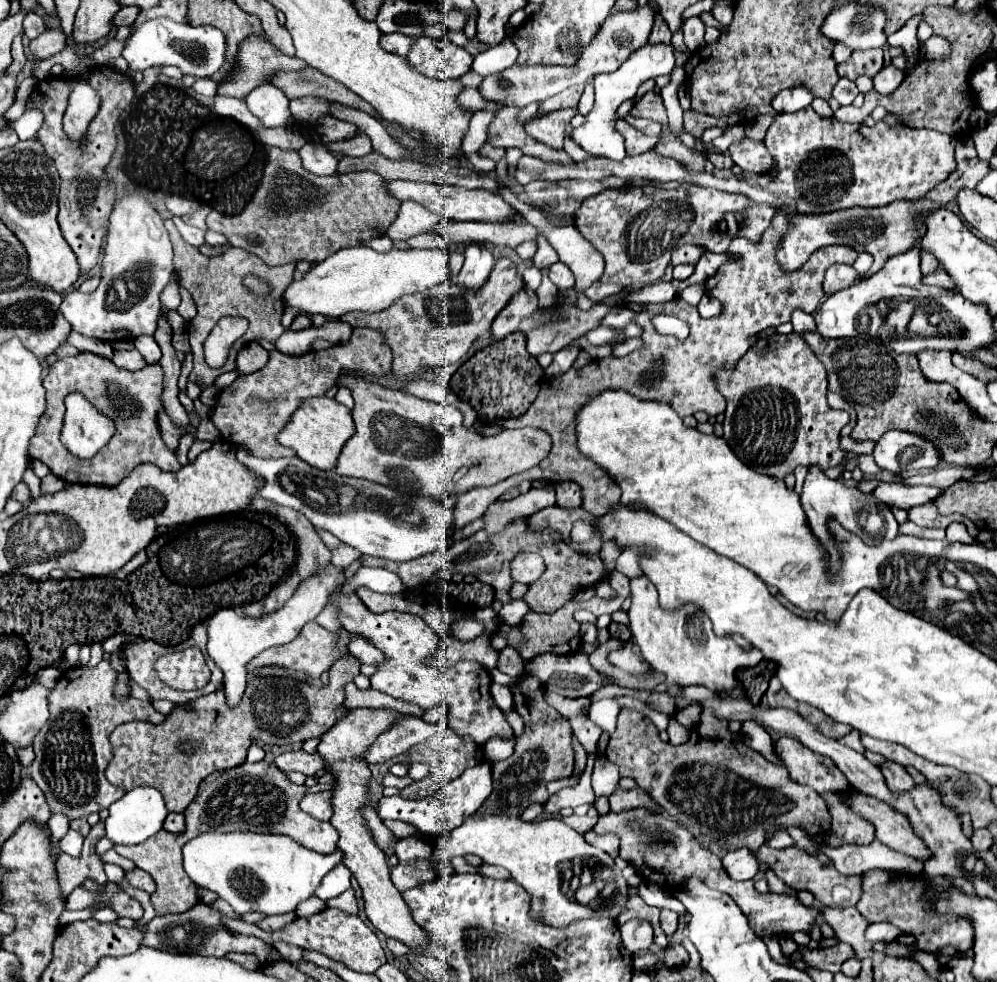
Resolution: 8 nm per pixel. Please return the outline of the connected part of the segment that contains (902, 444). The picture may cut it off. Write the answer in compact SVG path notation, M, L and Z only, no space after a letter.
M886 431L874 449L874 459L882 469L902 471L902 469L922 469L938 467L942 461L938 447L918 433L910 431Z

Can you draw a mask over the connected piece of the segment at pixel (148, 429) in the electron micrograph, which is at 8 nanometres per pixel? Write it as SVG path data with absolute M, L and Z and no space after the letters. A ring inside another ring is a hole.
M78 353L74 357L58 359L54 365L50 365L44 377L48 407L36 427L34 437L30 439L30 457L48 465L48 469L64 481L102 487L116 487L134 467L144 463L152 463L162 471L176 473L180 469L180 463L176 461L174 451L170 451L162 443L156 425L156 413L162 409L162 375L164 371L160 363L152 363L140 371L126 371L116 367L110 359L94 353ZM72 391L80 391L82 395L86 395L90 403L100 407L100 411L104 411L104 415L108 415L116 423L116 435L110 439L110 445L102 447L90 461L74 457L72 463L72 455L68 455L58 439L64 415L64 397Z

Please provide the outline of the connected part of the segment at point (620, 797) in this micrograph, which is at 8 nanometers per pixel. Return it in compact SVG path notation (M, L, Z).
M616 789L612 795L610 795L610 809L612 811L624 811L624 809L628 809L628 807L648 807L648 809L652 809L652 811L662 811L654 801L640 801L638 799L638 789L634 789L634 791L620 791L620 789Z

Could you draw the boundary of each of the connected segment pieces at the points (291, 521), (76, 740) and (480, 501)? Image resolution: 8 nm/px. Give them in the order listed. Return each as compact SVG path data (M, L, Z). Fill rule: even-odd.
M278 507L278 517L284 519L300 539L300 559L296 567L300 579L306 581L310 575L316 573L317 569L322 569L331 562L332 553L322 539L314 533L312 523L304 519L304 515L288 507Z
M100 661L96 667L72 667L72 669L64 671L60 681L56 683L56 687L48 695L50 717L34 739L32 747L36 753L36 759L30 765L30 777L44 791L44 797L48 801L52 815L64 813L70 821L74 821L74 819L88 817L94 811L108 809L116 799L120 799L120 795L124 795L124 791L120 791L118 787L112 787L104 775L106 765L112 757L112 747L108 741L110 733L126 721L140 719L140 721L148 721L154 725L164 721L164 715L158 713L150 701L142 701L142 699L134 699L134 697L118 699L114 695L116 681L118 681L118 673L110 667L108 661Z
M514 477L494 485L494 487L488 487L488 489L472 489L464 495L458 497L458 503L456 507L452 509L452 515L454 515L454 529L460 531L462 527L466 527L468 523L472 523L474 519L478 519L490 503L494 503L502 493L506 493L510 487L514 487Z

